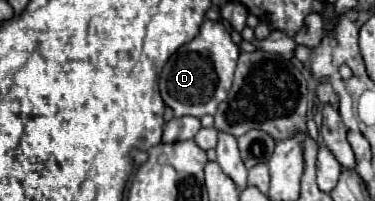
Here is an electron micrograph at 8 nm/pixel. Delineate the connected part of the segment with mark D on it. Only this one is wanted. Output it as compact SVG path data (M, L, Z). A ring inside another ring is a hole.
M206 19L200 27L200 33L190 43L182 45L164 65L160 75L160 93L164 103L174 109L176 117L214 115L232 87L238 53L240 49L232 41L230 31L220 21Z

